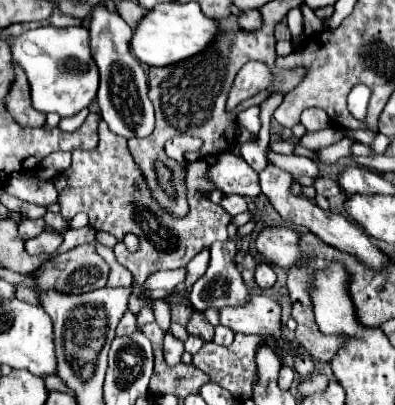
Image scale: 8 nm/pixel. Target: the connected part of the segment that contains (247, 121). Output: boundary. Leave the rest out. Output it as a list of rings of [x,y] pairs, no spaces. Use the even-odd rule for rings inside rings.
[[[251,106],[245,112],[241,112],[239,114],[239,124],[243,128],[247,128],[251,134],[257,134],[261,128],[261,122],[259,122],[259,106]]]

